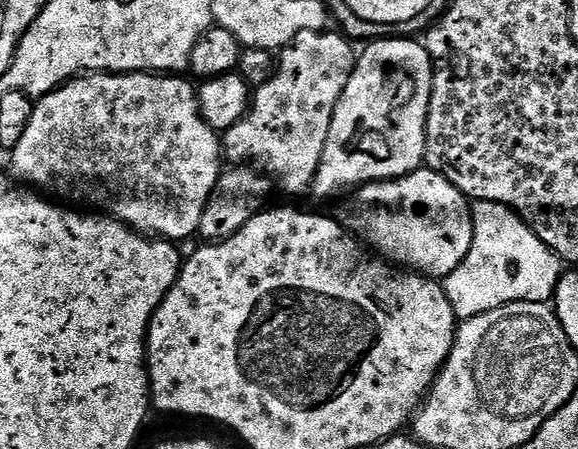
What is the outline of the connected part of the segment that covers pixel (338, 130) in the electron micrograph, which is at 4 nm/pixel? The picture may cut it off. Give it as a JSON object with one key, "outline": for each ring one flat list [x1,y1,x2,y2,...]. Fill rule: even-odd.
{"outline":[[383,38,358,55,329,124,329,140,313,183,317,197,331,198,350,186,404,178,424,165,431,58,422,41,407,38]]}

